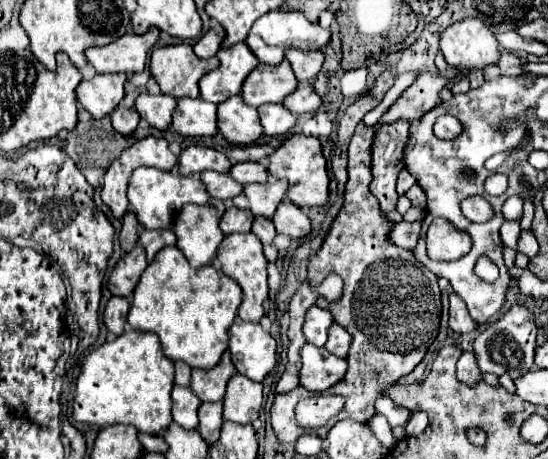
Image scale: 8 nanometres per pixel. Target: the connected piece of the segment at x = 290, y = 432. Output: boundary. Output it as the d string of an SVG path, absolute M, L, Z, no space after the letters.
M296 387L290 393L284 395L276 395L272 401L272 409L270 409L270 417L272 417L272 427L274 433L280 441L288 441L294 443L296 437L300 437L302 433L306 433L304 427L300 427L296 423L296 413L294 407L298 405L298 401L302 397L310 397L312 393L304 391L304 387Z

